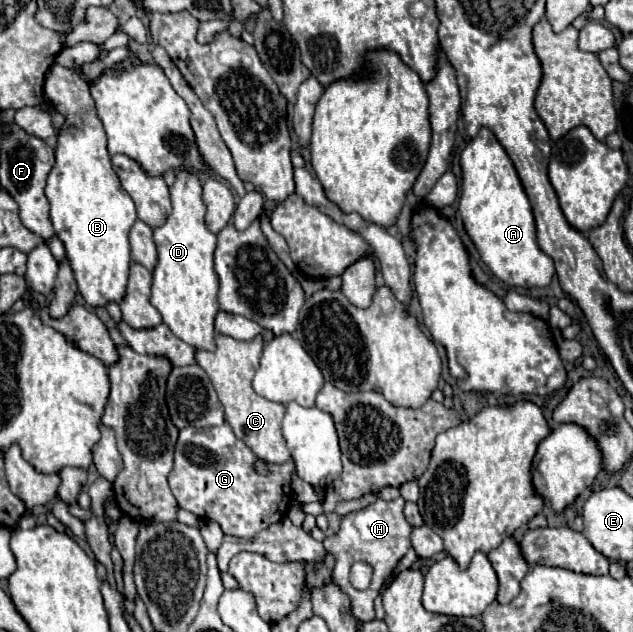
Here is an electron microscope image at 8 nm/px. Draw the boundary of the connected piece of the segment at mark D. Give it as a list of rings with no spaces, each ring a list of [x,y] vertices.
[[[178,170],[176,182],[170,188],[172,198],[172,214],[168,216],[166,224],[154,230],[154,242],[158,248],[158,264],[154,268],[154,282],[152,282],[152,306],[162,314],[164,324],[186,344],[194,346],[196,350],[214,350],[214,318],[218,314],[218,276],[214,272],[214,248],[216,248],[216,234],[212,234],[204,224],[206,206],[202,202],[202,182],[196,174]]]

